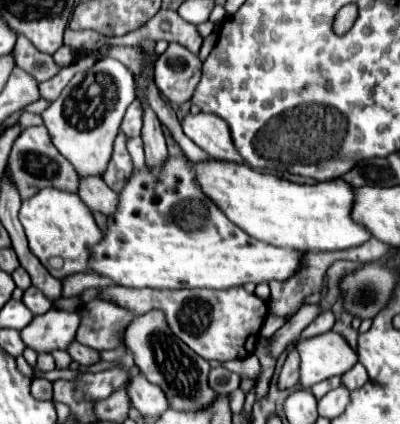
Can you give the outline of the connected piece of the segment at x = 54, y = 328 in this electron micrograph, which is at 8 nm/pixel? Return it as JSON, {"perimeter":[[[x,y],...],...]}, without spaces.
{"perimeter":[[[48,310],[42,316],[34,316],[32,322],[20,332],[28,348],[40,352],[66,350],[76,338],[80,316],[66,310]]]}

